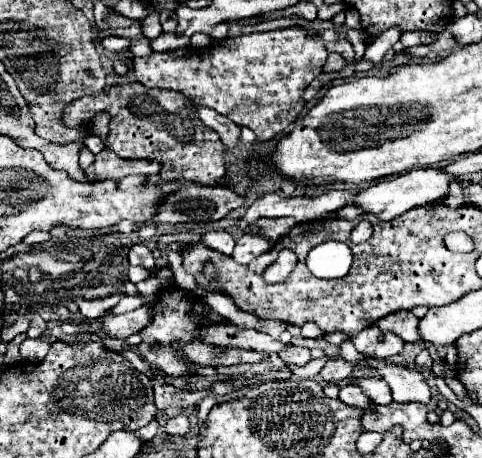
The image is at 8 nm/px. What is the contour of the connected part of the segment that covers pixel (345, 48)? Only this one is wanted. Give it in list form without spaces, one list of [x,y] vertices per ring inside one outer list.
[[[340,40],[340,42],[332,44],[332,46],[330,46],[330,52],[338,52],[338,54],[342,54],[348,62],[354,60],[354,48],[352,48],[352,44],[350,44],[348,40]]]

